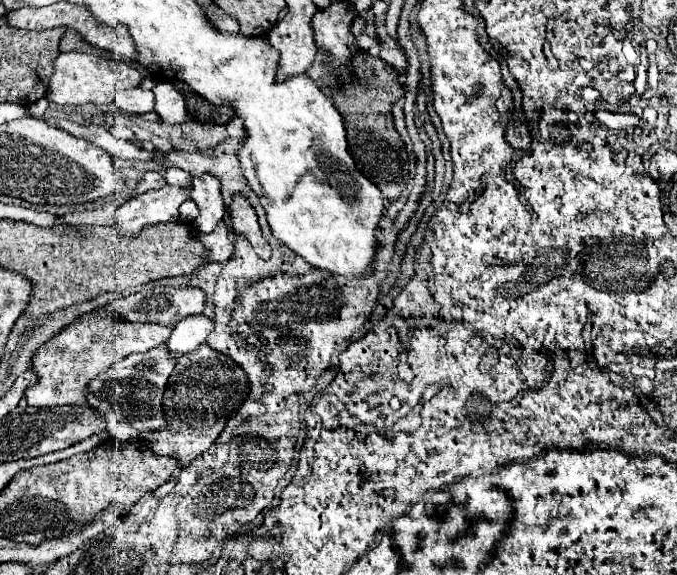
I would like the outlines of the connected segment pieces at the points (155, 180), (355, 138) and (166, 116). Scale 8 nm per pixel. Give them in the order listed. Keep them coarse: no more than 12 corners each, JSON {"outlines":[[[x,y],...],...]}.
{"outlines":[[[147,173],[137,181],[131,197],[161,189],[165,185],[161,173]],[[367,51],[333,105],[355,165],[389,201],[405,189],[407,151],[391,105],[405,91]],[[169,81],[153,87],[155,113],[167,125],[187,119],[185,97]]]}

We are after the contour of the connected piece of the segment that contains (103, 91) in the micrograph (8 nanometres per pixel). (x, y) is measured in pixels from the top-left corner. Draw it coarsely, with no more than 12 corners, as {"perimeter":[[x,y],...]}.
{"perimeter":[[59,53],[45,99],[103,103],[139,87],[121,61]]}

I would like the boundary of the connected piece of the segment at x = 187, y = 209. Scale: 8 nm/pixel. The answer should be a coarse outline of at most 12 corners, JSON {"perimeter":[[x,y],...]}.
{"perimeter":[[193,199],[181,205],[179,221],[191,223],[197,219],[199,209]]}

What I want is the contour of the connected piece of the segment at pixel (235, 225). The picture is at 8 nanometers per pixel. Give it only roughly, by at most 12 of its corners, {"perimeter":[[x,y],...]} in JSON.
{"perimeter":[[233,197],[231,227],[249,239],[261,259],[271,257],[255,209]]}

